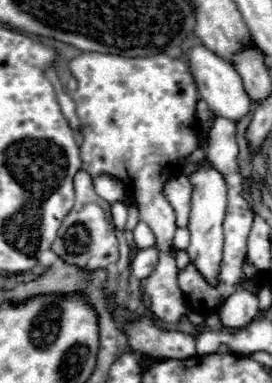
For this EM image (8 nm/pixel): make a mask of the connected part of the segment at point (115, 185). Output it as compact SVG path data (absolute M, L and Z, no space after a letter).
M110 175L96 177L94 179L94 187L96 187L96 193L108 203L116 203L116 201L124 201L126 199L126 185L120 183L118 179L110 177Z

